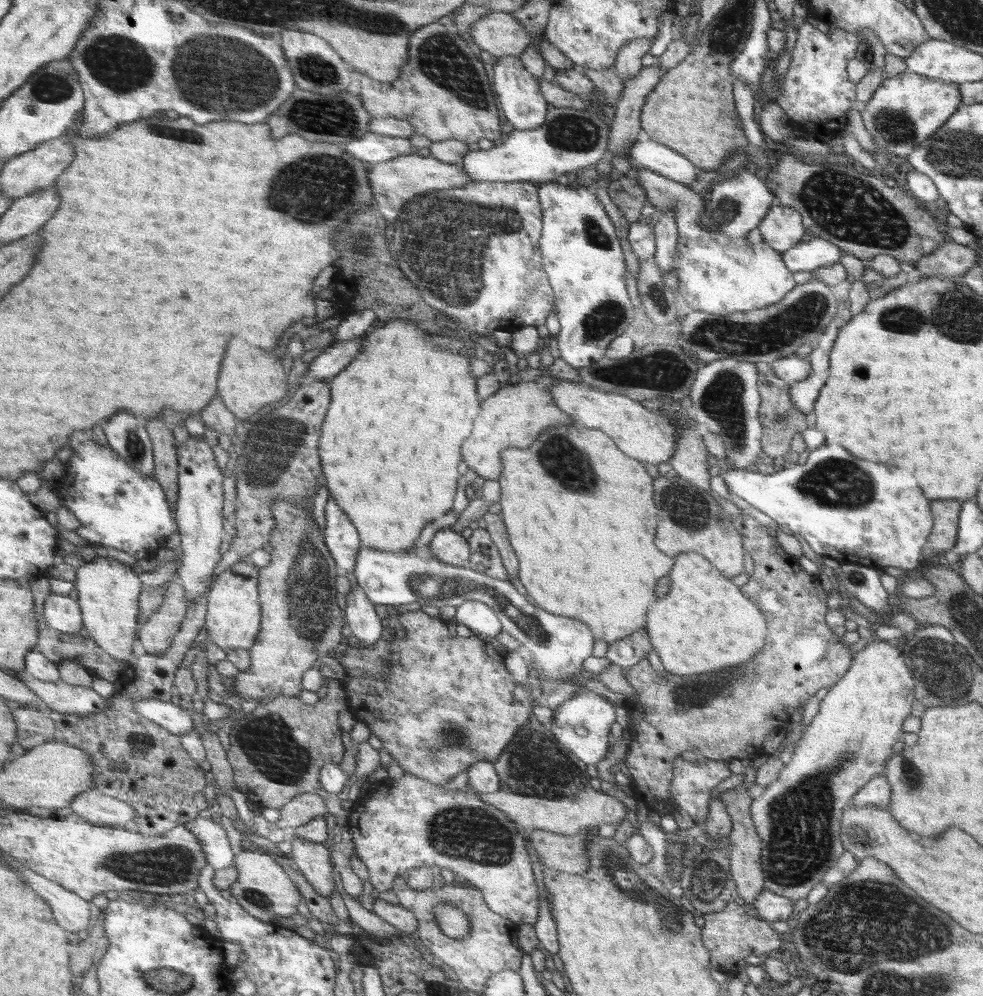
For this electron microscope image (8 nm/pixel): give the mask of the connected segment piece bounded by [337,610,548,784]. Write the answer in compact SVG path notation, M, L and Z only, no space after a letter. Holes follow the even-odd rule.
M420 610L408 611L398 615L398 618L400 624L402 624L406 630L405 638L398 640L392 639L391 641L378 638L374 644L362 644L362 642L359 642L358 646L346 646L342 649L341 653L339 653L337 658L345 673L344 678L340 679L340 682L347 693L346 710L349 710L356 717L357 721L364 722L370 729L370 734L375 734L381 739L382 747L386 748L389 752L392 762L398 762L402 770L410 771L410 773L414 775L420 776L420 774L424 774L424 776L420 777L426 779L426 781L447 784L451 782L452 778L457 774L465 772L470 765L475 765L476 762L496 761L500 754L502 754L502 751L510 744L512 738L515 738L515 734L519 732L519 729L524 725L528 725L528 722L533 717L532 712L534 712L534 706L542 703L547 696L548 690L540 681L538 677L539 672L535 670L532 664L528 664L528 679L526 679L524 683L518 683L507 670L504 655L500 654L492 643L484 641L483 637L479 635L474 636L474 652L470 652L470 640L472 640L472 637L450 638L446 626L438 620L438 617L430 618L428 614ZM388 662L396 662L396 664L392 664L392 670L400 670L400 666L402 666L404 674L390 674L388 682L382 682L382 680L380 680L380 674L382 674L382 670L384 670L384 666L386 666Z

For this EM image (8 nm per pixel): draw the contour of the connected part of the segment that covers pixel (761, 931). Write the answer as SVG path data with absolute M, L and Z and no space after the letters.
M739 900L731 901L724 910L718 913L702 916L705 919L702 928L702 943L710 952L710 962L724 973L737 973L743 970L748 956L762 956L773 950L787 947L787 940L772 927L772 922L753 918L746 914L746 908Z

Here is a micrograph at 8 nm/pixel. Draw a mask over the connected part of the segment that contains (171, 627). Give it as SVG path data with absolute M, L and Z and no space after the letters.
M177 577L169 583L168 594L160 610L150 619L144 620L140 627L140 639L150 654L168 653L174 646L179 632L183 629L189 611L188 590Z

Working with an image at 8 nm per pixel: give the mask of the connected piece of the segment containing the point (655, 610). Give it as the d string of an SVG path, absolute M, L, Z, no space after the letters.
M688 552L676 558L676 570L670 574L672 588L670 592L652 606L652 614L647 616L646 632L649 634L652 648L656 650L664 669L678 676L716 672L724 668L732 668L732 664L744 664L752 660L766 646L768 628L767 618L755 603L750 602L739 586L734 586L728 578L701 554Z

